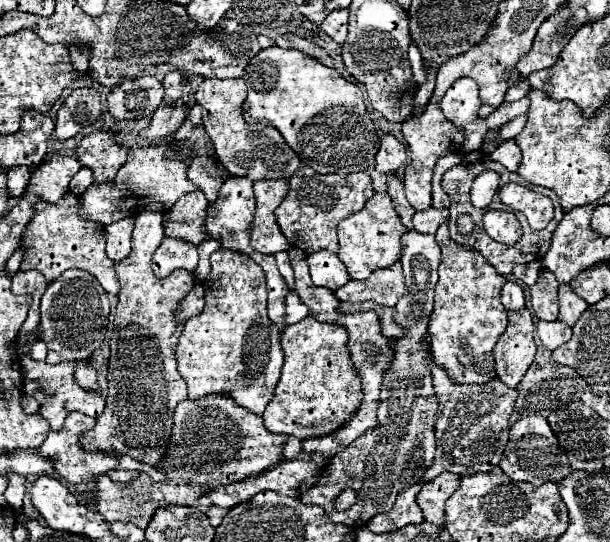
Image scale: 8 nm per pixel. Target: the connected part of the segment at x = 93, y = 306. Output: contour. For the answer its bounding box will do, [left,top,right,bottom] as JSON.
[41,270,109,364]

